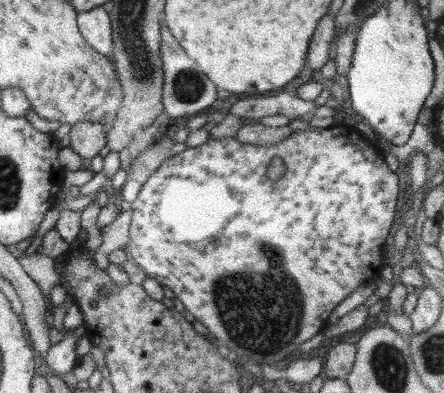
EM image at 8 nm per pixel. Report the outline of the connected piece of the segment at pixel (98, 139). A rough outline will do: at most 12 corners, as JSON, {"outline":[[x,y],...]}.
{"outline":[[79,121],[70,147],[88,163],[107,145],[107,126]]}

